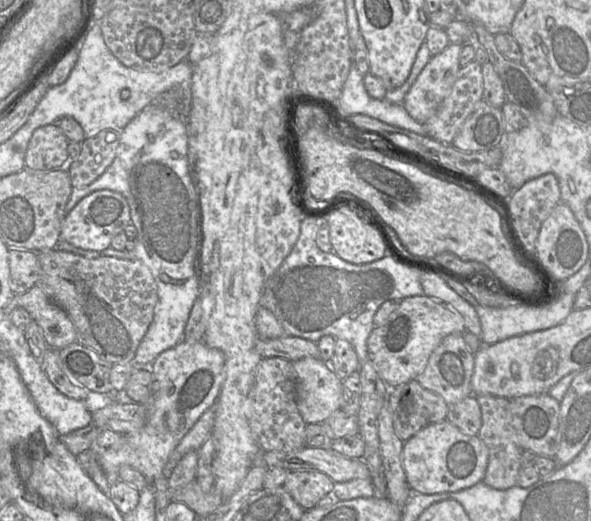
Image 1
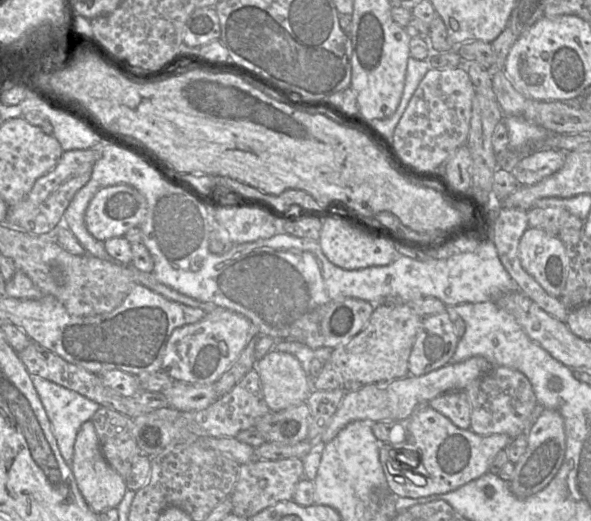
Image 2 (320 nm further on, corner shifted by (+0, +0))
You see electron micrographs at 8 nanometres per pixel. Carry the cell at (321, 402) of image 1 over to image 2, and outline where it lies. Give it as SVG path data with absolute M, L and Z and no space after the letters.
M270 351L256 362L255 368L270 411L306 403L313 390L310 376L290 353Z

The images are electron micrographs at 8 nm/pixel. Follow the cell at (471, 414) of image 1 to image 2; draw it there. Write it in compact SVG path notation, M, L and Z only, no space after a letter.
M465 391L441 394L430 400L428 404L457 427L470 429L470 405Z

